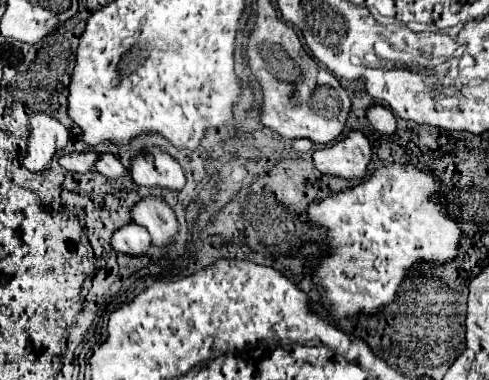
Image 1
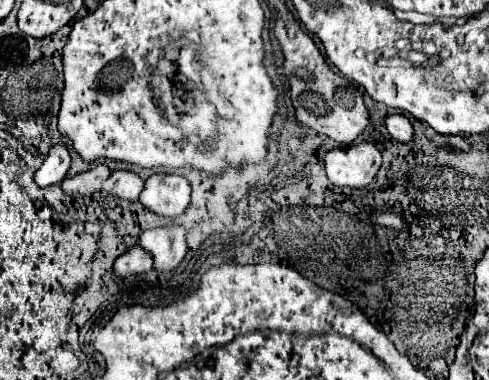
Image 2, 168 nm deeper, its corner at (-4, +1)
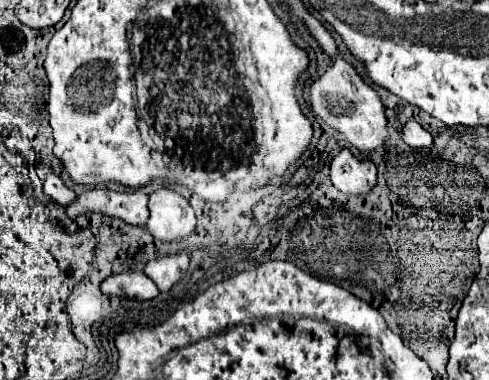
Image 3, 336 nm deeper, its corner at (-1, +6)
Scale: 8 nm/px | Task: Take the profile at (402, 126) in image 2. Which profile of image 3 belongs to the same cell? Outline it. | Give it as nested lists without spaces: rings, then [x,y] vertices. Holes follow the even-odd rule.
[[[407,122],[403,126],[403,140],[411,148],[431,148],[433,146],[433,136],[417,122]]]

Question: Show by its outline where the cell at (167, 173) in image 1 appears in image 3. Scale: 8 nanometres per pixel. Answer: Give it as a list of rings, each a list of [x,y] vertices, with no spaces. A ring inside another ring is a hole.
[[[161,188],[149,196],[149,212],[151,216],[147,220],[147,230],[161,242],[181,240],[195,230],[193,208],[183,196],[167,188]]]

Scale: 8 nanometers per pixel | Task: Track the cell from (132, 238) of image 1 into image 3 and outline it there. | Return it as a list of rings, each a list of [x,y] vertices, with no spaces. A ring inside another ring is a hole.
[[[127,272],[109,276],[101,284],[101,292],[107,296],[129,296],[139,300],[153,300],[159,290],[143,272]]]

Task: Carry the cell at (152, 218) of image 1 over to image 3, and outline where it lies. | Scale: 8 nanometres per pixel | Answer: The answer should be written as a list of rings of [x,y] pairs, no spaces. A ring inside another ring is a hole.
[[[187,254],[161,256],[145,266],[145,274],[155,282],[159,292],[169,292],[185,276],[187,266],[189,266]]]

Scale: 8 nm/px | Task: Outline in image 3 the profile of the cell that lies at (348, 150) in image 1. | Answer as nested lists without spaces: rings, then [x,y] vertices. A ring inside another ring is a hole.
[[[345,148],[331,162],[331,182],[343,194],[363,196],[377,184],[377,168],[371,160],[359,160]]]

